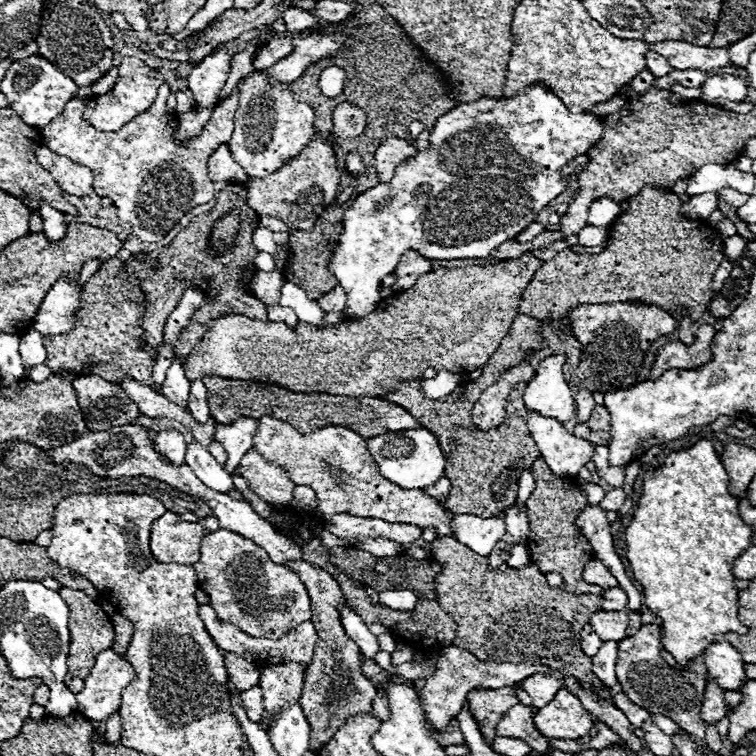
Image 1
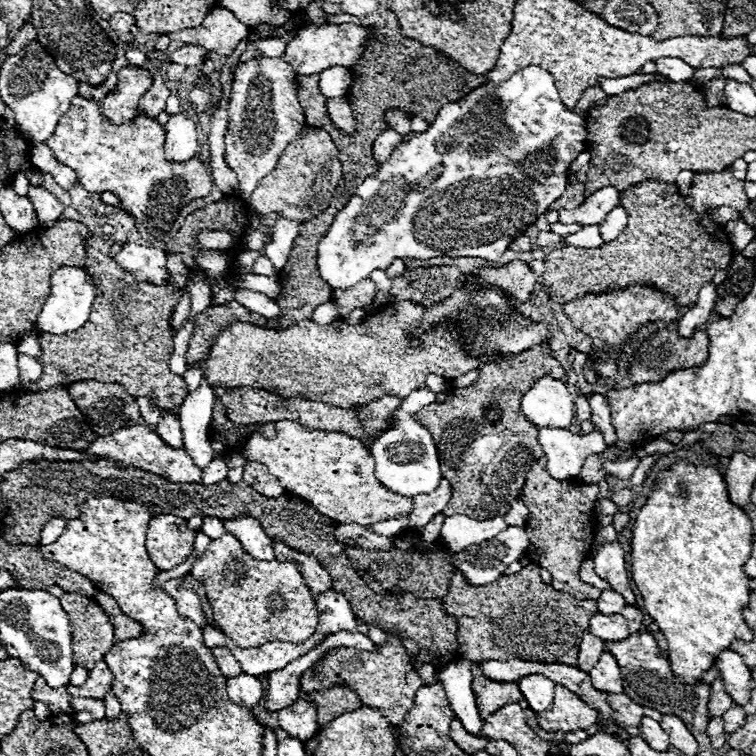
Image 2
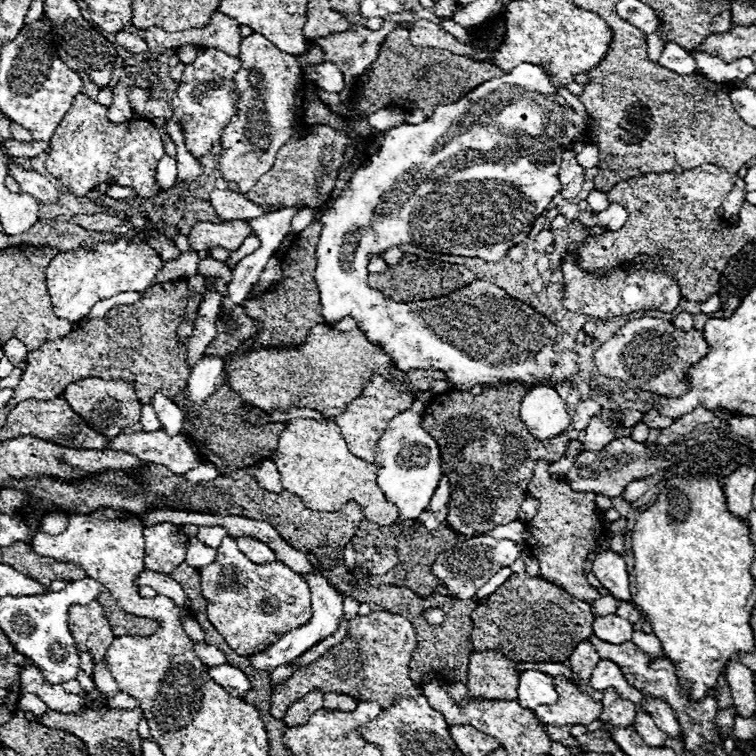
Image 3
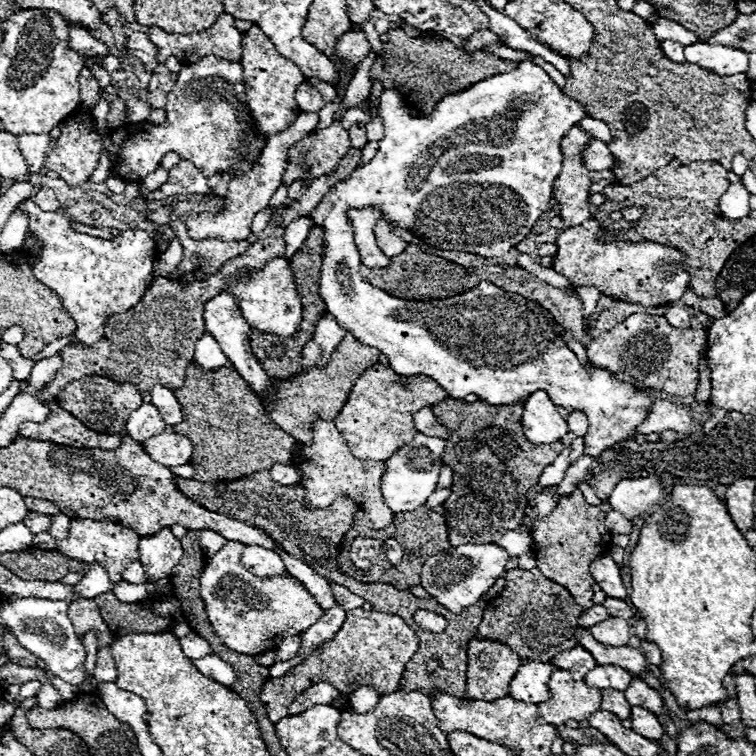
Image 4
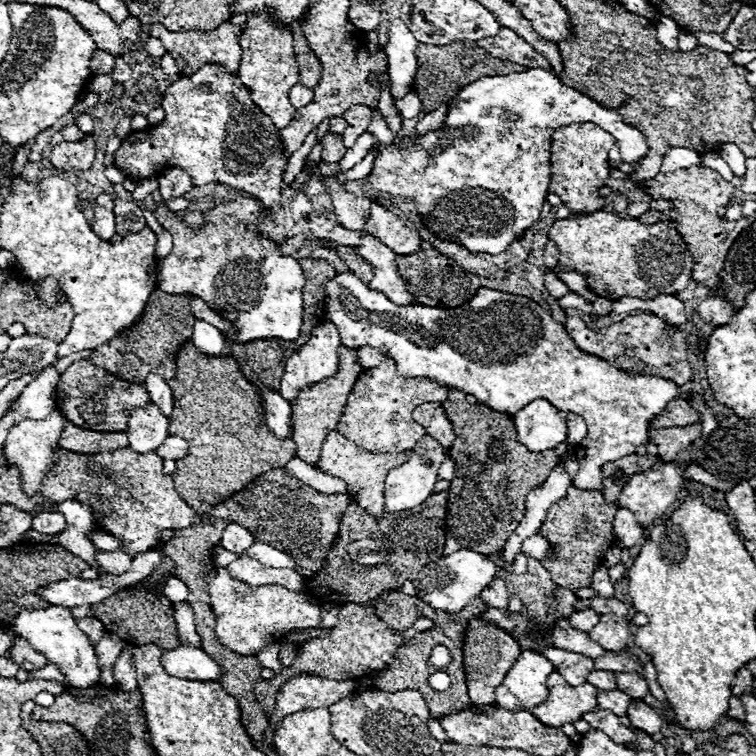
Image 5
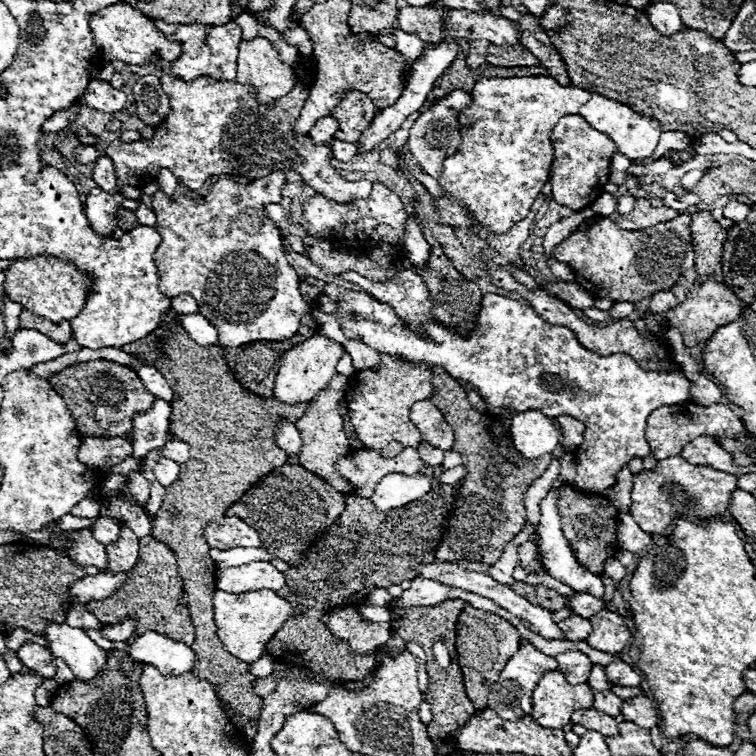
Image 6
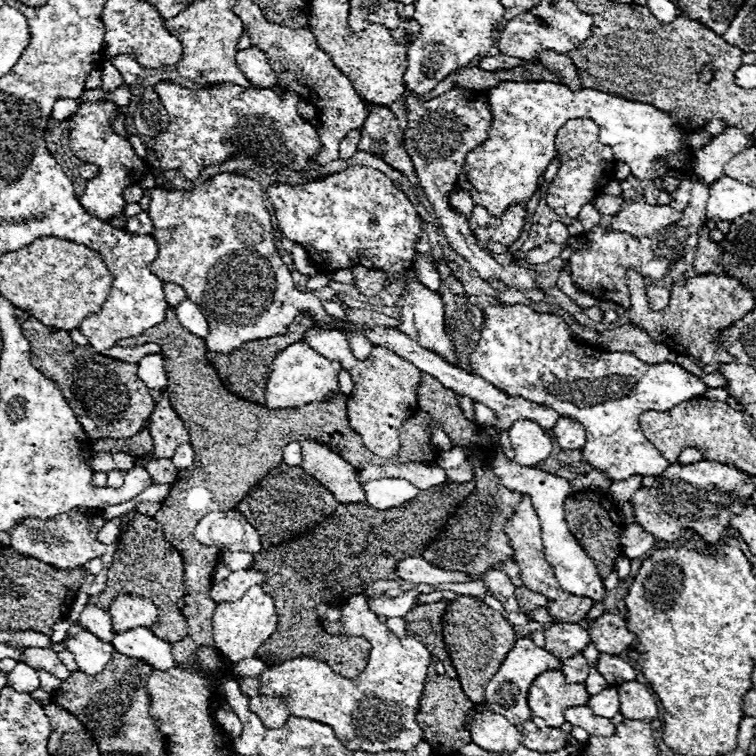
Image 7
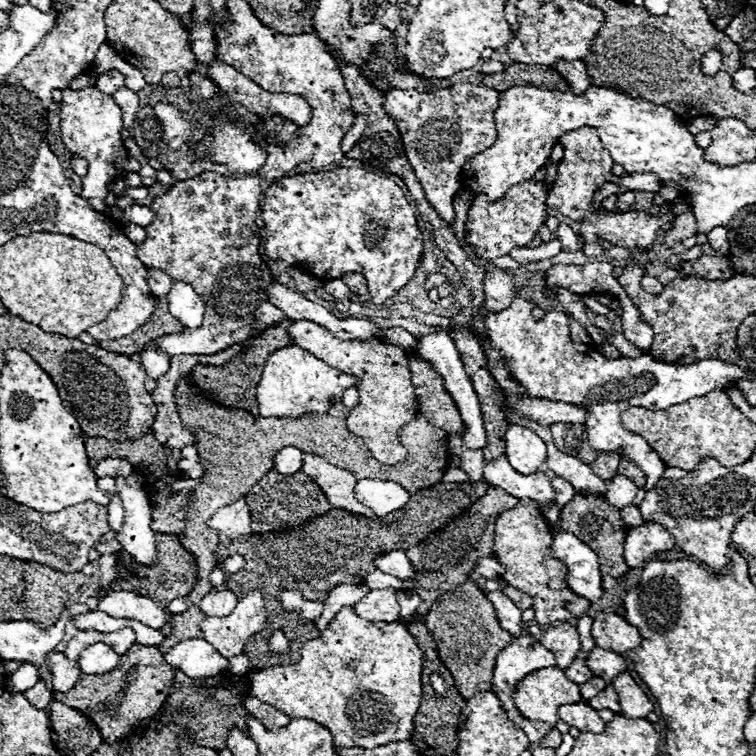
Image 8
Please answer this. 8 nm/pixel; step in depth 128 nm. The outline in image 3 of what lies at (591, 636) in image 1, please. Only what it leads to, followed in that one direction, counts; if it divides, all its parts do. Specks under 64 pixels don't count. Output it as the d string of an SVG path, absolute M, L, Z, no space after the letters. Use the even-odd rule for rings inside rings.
M584 640L574 648L570 658L566 660L566 666L570 666L570 670L574 670L574 674L578 674L578 678L582 678L582 682L588 682L594 666L598 662L600 662L598 652L594 650L594 646L588 640Z

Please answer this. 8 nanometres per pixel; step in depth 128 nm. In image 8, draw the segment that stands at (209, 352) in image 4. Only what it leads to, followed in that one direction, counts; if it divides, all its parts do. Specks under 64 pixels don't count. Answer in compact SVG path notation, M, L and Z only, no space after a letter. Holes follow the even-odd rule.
M174 280L174 286L170 286L168 294L168 308L178 322L186 328L198 328L206 314L206 302L194 292L194 288L186 282Z

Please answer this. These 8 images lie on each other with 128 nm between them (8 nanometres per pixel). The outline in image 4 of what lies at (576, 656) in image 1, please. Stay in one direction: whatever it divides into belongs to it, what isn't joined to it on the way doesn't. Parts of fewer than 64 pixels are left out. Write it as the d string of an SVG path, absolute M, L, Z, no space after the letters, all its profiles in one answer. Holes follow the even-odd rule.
M514 568L508 570L506 576L508 584L504 592L488 600L484 608L478 634L506 644L520 658L538 658L542 662L550 662L552 656L556 656L558 652L574 648L576 638L572 632L574 628L578 628L578 614L582 614L584 608L574 602L570 592L554 580L548 580L538 568Z

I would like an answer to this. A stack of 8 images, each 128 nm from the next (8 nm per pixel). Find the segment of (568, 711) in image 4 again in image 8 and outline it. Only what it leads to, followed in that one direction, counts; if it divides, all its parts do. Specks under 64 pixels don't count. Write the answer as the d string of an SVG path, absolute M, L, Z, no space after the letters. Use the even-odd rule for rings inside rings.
M550 668L528 674L512 692L514 706L524 718L556 724L558 706L580 702L580 686L566 678L564 670Z

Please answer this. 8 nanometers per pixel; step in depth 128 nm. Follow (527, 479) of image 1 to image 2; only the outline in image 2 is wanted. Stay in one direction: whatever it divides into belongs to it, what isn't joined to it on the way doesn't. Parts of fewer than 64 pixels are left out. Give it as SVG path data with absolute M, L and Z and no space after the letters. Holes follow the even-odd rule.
M518 498L518 500L512 504L512 508L508 510L508 514L506 514L504 518L506 518L506 522L508 522L510 526L512 526L512 524L516 524L516 526L524 526L524 524L526 524L528 508L524 506L522 498Z

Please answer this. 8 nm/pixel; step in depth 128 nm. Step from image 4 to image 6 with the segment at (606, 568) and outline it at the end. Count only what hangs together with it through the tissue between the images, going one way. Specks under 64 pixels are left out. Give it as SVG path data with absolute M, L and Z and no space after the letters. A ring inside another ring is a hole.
M554 488L550 490L542 502L540 502L540 512L542 512L542 520L538 524L538 534L540 534L540 550L542 550L542 562L544 562L544 568L546 572L560 580L562 584L570 586L574 592L584 592L584 594L590 594L590 596L596 596L596 598L602 598L604 594L604 584L602 584L602 578L598 574L592 574L588 572L584 566L580 566L576 562L576 556L568 544L568 540L564 538L562 534L562 524L560 524L560 514L558 514L558 494L560 494L562 488Z

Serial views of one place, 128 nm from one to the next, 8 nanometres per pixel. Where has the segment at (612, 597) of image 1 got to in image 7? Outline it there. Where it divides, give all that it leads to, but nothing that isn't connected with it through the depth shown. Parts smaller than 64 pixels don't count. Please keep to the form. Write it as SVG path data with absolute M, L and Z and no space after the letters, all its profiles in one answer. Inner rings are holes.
M554 622L550 628L544 630L544 638L546 638L544 648L550 650L560 660L580 654L590 642L588 632L580 624L570 622Z

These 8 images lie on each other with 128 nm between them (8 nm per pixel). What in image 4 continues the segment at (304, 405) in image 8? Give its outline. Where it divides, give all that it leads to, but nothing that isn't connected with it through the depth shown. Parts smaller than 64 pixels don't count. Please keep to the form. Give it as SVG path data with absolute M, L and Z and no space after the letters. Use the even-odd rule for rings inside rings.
M324 314L318 320L318 326L316 326L310 342L304 346L302 364L300 364L302 370L326 368L326 362L328 362L330 354L336 350L336 346L344 338L344 334L346 332L338 326L338 322L334 320L334 316Z

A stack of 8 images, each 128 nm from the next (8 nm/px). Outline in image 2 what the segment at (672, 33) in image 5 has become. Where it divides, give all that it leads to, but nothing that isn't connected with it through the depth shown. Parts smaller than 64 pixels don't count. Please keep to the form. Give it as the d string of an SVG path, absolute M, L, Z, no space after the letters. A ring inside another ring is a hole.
M658 58L656 66L658 66L658 74L662 74L674 82L690 80L696 70L692 66L686 66L686 62L682 62L680 58Z

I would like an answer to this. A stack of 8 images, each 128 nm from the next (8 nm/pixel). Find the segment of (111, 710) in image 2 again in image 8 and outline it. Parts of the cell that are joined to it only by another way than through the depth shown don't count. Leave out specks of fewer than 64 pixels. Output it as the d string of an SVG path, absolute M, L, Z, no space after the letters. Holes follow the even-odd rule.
M128 590L110 592L108 596L104 596L100 600L98 610L110 614L112 618L138 620L144 626L150 626L154 630L160 630L162 626L166 626L166 612L160 606L156 606L154 600L132 594Z

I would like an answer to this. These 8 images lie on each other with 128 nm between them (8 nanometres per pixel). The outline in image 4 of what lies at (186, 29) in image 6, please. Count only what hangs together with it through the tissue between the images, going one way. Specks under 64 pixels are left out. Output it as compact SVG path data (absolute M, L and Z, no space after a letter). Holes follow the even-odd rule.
M220 14L218 20L208 30L192 32L192 34L168 34L162 28L152 26L148 30L148 38L158 46L158 62L164 62L168 56L176 56L182 66L188 66L188 64L194 64L208 54L220 56L228 62L232 62L232 60L240 62L240 58L242 58L242 44L240 44L242 32L234 26L234 18L230 14Z

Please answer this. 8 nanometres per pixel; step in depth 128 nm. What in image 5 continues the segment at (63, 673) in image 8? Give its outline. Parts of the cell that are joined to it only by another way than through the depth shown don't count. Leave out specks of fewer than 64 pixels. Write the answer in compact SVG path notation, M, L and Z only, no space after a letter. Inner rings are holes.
M18 638L10 650L10 658L24 670L32 672L32 670L40 670L48 664L44 654L38 654L24 638Z

